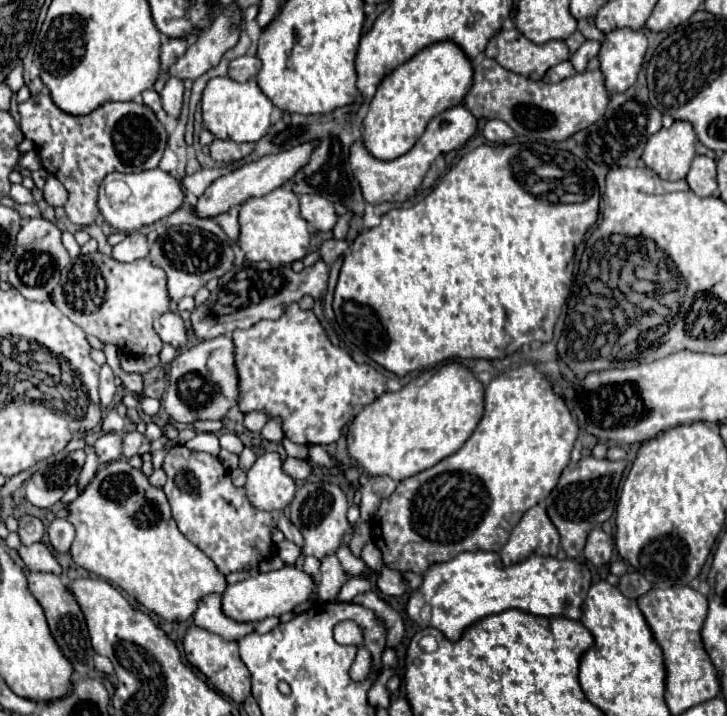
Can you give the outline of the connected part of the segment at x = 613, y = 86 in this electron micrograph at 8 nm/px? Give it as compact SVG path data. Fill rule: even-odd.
M612 30L602 42L598 60L600 70L606 80L606 92L612 96L616 92L628 90L640 72L648 40L640 30Z

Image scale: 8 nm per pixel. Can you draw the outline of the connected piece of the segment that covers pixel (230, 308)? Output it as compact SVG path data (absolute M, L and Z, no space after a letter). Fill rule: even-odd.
M322 260L312 268L304 268L302 272L294 272L290 266L272 266L268 262L244 262L226 272L220 278L218 290L212 292L204 304L196 306L196 310L190 314L190 326L196 338L208 340L220 334L230 334L236 328L250 328L260 320L276 320L290 302L298 302L306 294L312 298L322 298L326 282L328 266Z

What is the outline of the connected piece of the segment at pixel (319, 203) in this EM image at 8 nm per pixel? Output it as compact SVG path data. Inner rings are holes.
M316 194L300 196L300 214L318 232L330 232L338 220L334 204Z

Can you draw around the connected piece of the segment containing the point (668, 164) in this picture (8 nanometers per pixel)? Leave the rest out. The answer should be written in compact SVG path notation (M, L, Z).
M674 122L670 128L648 138L642 160L662 180L682 180L690 170L694 158L696 134L690 122Z

